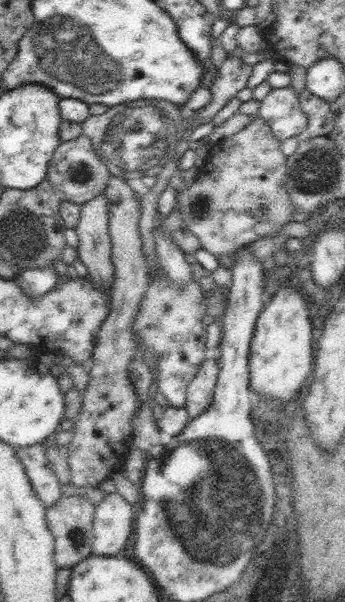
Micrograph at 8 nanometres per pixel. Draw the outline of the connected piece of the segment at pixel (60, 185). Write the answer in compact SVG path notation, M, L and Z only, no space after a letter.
M81 134L75 139L61 142L50 159L46 180L53 186L53 191L60 201L72 201L83 204L102 193L111 176L108 161L104 160L92 146L91 140Z

